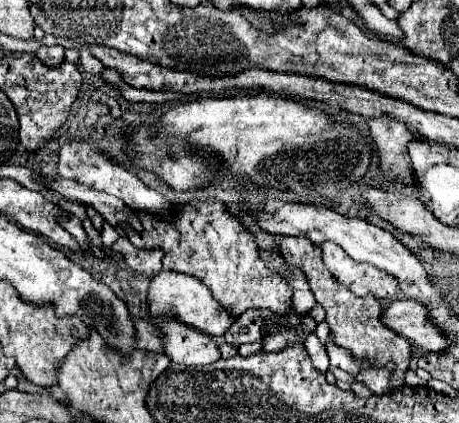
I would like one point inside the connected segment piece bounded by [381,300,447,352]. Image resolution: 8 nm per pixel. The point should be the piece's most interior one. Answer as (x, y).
(406, 317)

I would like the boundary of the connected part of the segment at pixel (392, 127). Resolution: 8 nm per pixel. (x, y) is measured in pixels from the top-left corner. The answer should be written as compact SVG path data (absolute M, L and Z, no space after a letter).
M387 116L371 118L369 132L373 142L377 144L383 172L393 180L411 184L411 172L409 172L411 164L409 164L407 144L415 140L415 136L405 128L405 124L391 120Z

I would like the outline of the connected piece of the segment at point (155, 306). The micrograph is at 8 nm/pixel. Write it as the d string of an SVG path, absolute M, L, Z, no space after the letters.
M159 272L149 286L149 312L151 314L163 314L163 312L173 312L181 322L193 326L195 330L205 332L207 336L223 336L229 326L235 322L233 316L229 316L229 312L225 312L225 308L221 308L221 304L217 304L217 300L213 300L209 286L201 284L199 280L195 280L195 276L189 274L177 274L177 272Z

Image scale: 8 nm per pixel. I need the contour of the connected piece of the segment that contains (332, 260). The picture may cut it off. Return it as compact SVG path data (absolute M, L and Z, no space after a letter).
M323 242L323 262L329 272L347 286L355 296L373 294L375 298L393 298L397 294L397 280L369 262L351 260L337 244Z

